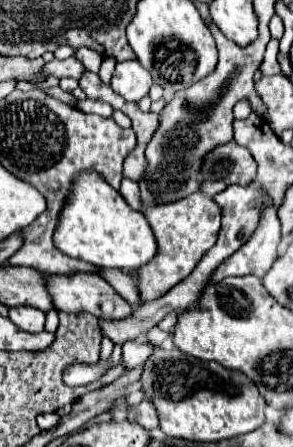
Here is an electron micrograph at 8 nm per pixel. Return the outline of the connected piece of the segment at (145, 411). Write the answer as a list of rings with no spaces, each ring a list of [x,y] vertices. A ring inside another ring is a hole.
[[[143,400],[139,406],[131,408],[129,414],[127,414],[127,420],[137,422],[137,424],[143,426],[145,430],[155,430],[155,428],[159,428],[159,420],[157,420],[155,408],[151,406],[149,400]]]

